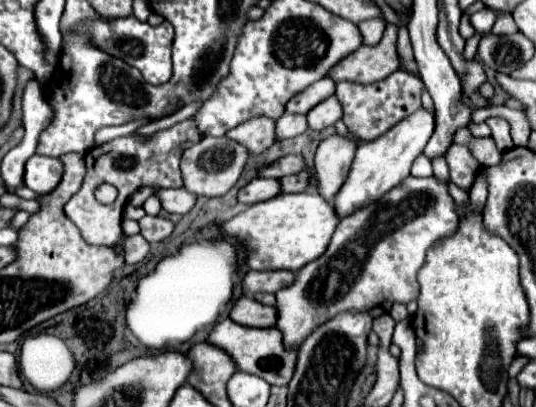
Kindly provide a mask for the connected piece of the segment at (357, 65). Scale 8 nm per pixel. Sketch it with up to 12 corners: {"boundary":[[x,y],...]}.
{"boundary":[[396,30],[360,46],[330,72],[372,84],[396,72]]}

